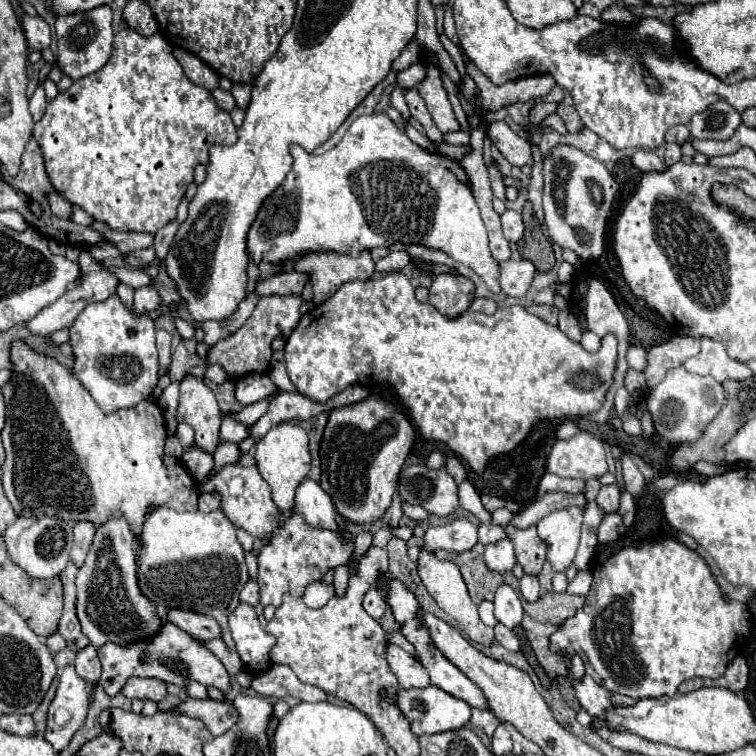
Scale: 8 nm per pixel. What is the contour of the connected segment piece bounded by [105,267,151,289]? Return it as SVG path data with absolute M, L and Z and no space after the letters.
M105 267L109 273L117 275L119 281L131 285L133 289L145 287L147 283L151 283L151 277L147 273L143 273L141 269L131 269L131 267Z

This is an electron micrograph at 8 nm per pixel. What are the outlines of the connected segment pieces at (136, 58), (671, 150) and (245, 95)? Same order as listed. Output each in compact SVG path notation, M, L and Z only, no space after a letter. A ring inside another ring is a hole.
M125 29L125 31L121 31L121 33L115 35L113 55L111 55L111 59L97 73L91 73L91 75L87 75L83 79L77 79L67 91L59 91L57 97L47 103L45 115L35 123L33 137L37 139L37 143L39 143L41 151L43 151L45 169L47 169L49 179L51 179L53 187L57 189L57 193L61 193L73 205L79 205L81 209L85 209L95 221L107 223L111 229L155 235L163 225L167 225L169 221L175 219L177 205L179 205L181 197L185 195L187 185L193 181L193 169L195 169L195 165L197 163L207 163L209 145L213 141L221 143L221 145L233 145L237 141L237 129L235 129L229 113L217 107L211 91L207 91L201 85L195 85L195 83L191 83L187 79L187 75L183 73L179 61L173 57L171 43L161 33L153 33L151 37L143 37L135 29Z
M667 143L667 147L665 147L665 163L673 165L679 159L681 159L681 147L677 143Z
M233 83L233 89L231 89L237 105L241 109L247 109L247 103L251 99L251 85L249 83Z

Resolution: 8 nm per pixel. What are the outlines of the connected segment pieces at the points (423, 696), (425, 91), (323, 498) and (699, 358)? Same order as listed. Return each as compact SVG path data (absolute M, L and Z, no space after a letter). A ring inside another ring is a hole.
M427 685L423 689L399 689L397 691L397 707L409 719L411 731L417 737L427 735L427 733L441 733L441 731L459 729L459 727L467 725L469 717L471 717L471 707L465 701L445 693L443 689L439 689L435 685Z
M429 51L425 55L425 69L427 69L427 75L425 79L417 85L417 91L419 95L423 97L435 125L441 129L441 133L447 133L447 131L459 131L459 123L455 119L455 113L451 109L451 103L447 99L447 91L443 87L443 81L441 81L441 69L437 65L433 65L433 53Z
M303 479L295 495L295 511L315 529L337 531L337 511L331 497L313 479Z
M709 337L701 339L701 353L687 359L683 367L691 373L711 375L719 383L723 383L725 379L747 379L753 375L747 365L743 365L727 355L723 343L713 341Z

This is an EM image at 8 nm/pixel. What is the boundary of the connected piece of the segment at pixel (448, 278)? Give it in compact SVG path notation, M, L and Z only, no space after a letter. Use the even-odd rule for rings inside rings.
M451 273L437 275L429 289L429 303L447 317L455 317L467 311L473 297L475 297L473 283L461 275Z

